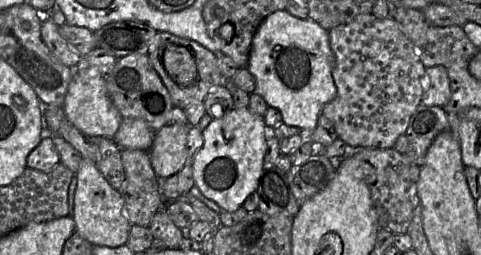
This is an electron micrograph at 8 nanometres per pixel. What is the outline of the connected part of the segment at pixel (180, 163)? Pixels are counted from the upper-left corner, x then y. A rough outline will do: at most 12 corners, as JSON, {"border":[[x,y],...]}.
{"border":[[189,124],[155,133],[149,155],[160,179],[189,162]]}

